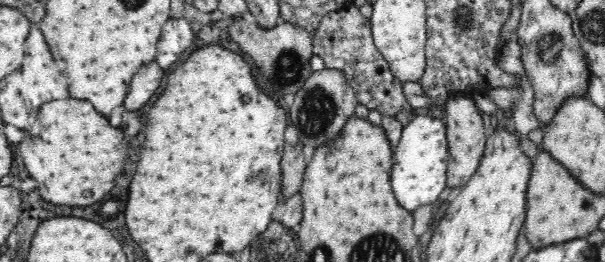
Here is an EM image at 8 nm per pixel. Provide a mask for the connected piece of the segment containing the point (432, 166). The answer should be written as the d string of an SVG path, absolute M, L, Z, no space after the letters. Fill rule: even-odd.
M418 115L403 127L400 142L393 149L391 187L398 204L404 209L414 211L424 204L435 202L441 191L447 187L447 144L444 120Z

